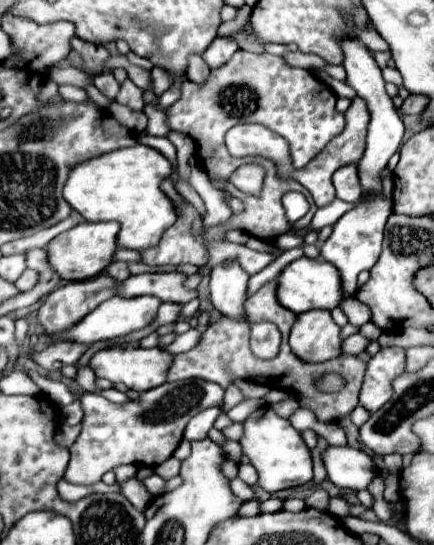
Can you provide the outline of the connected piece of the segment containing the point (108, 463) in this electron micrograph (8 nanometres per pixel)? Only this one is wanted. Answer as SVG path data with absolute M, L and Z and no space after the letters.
M203 379L163 383L161 387L141 393L137 401L127 403L111 403L99 393L83 393L81 407L85 417L81 433L69 448L70 460L65 479L77 485L91 485L101 481L105 471L111 471L115 465L161 465L177 449L189 419L207 407L223 403L223 393L225 391L219 385Z

